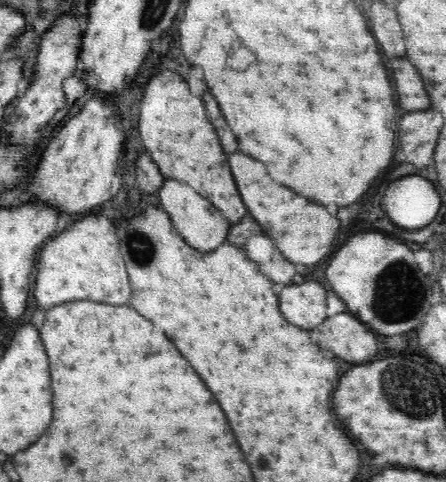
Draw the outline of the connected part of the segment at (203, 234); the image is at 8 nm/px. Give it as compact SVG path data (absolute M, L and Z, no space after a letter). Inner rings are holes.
M164 179L158 197L160 197L160 205L170 215L172 225L186 239L188 245L194 245L196 249L202 249L202 251L212 251L222 242L226 242L231 223L210 200L202 197L191 185L176 179Z

